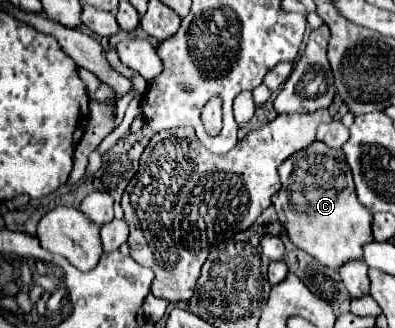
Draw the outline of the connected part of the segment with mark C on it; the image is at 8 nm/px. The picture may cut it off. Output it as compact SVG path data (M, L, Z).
M315 141L307 149L291 155L279 167L281 189L271 197L277 217L289 239L331 269L361 259L363 247L373 241L371 213L357 201L351 169L341 149L331 149Z

